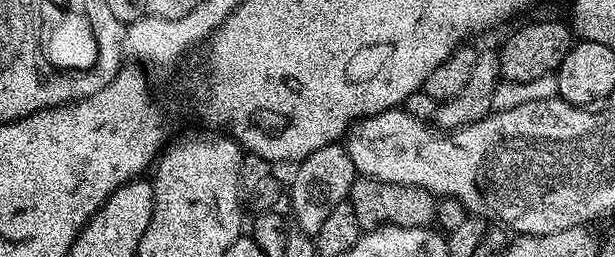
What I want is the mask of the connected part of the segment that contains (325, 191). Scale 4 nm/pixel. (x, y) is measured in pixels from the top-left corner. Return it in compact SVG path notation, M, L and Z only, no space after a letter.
M340 142L322 146L322 150L314 150L314 154L299 161L295 168L296 173L292 176L292 214L296 218L295 225L305 234L315 234L334 211L334 206L349 199L352 183L358 173L347 147Z

